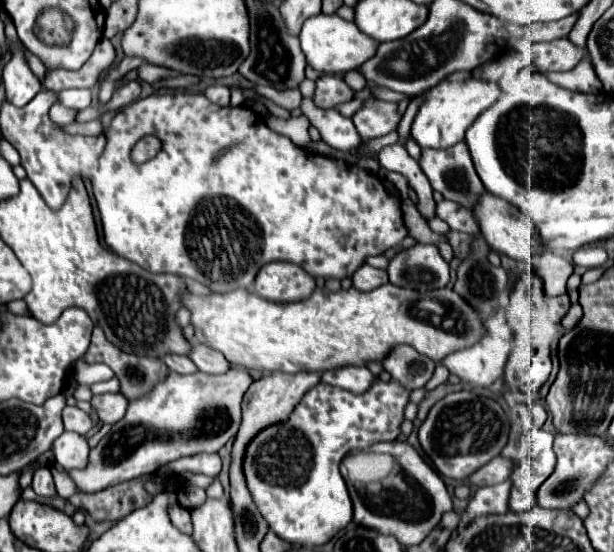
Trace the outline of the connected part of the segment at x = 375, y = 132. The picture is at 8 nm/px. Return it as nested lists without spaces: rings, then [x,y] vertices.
[[[368,99],[366,105],[352,117],[362,139],[374,139],[388,135],[400,123],[400,113],[396,103],[386,103],[380,99]]]

